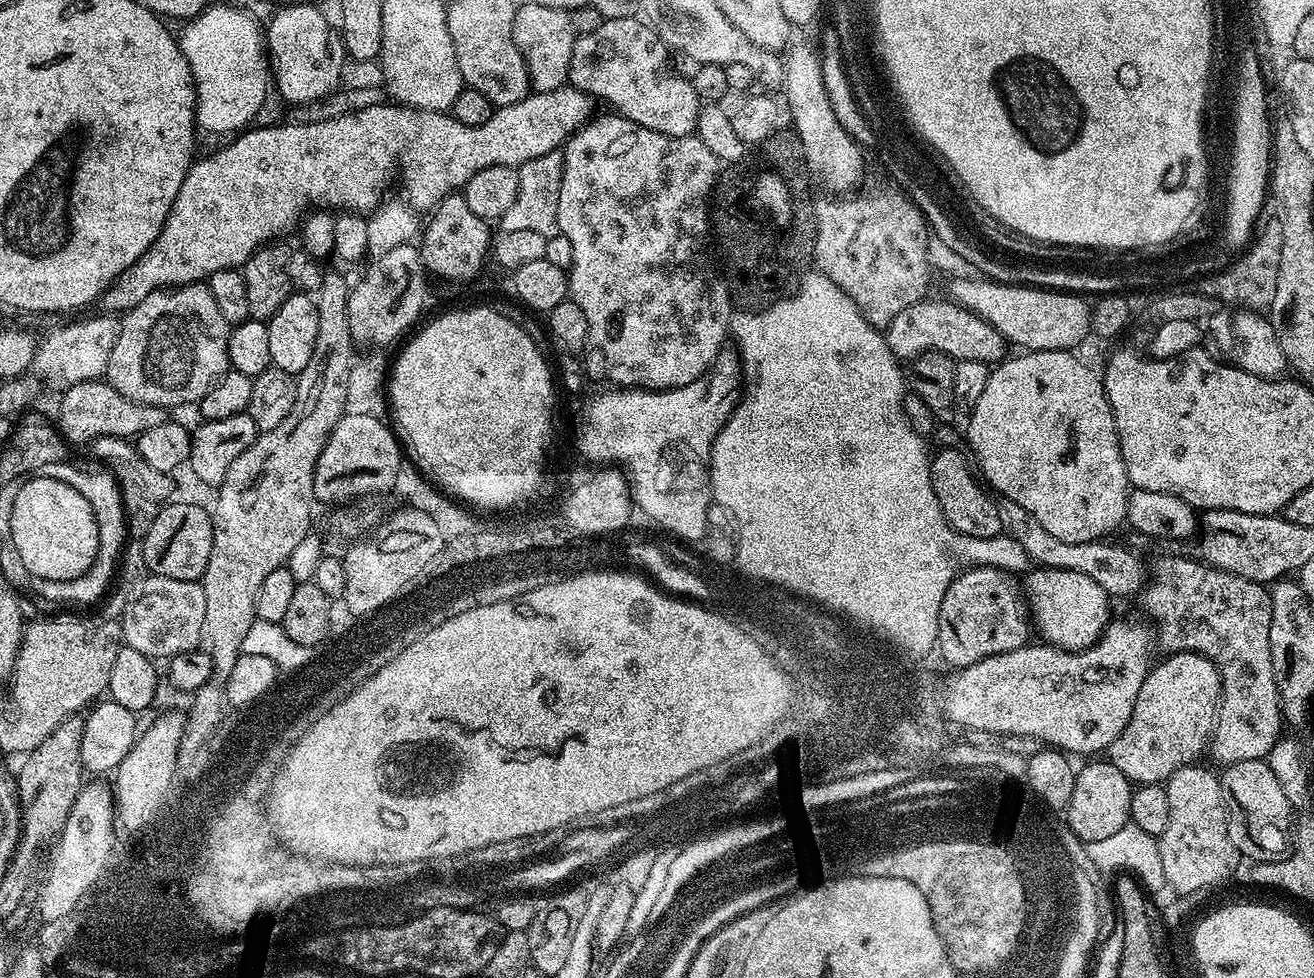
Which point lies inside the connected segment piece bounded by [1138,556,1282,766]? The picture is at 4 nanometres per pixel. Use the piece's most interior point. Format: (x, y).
(1194, 608)

